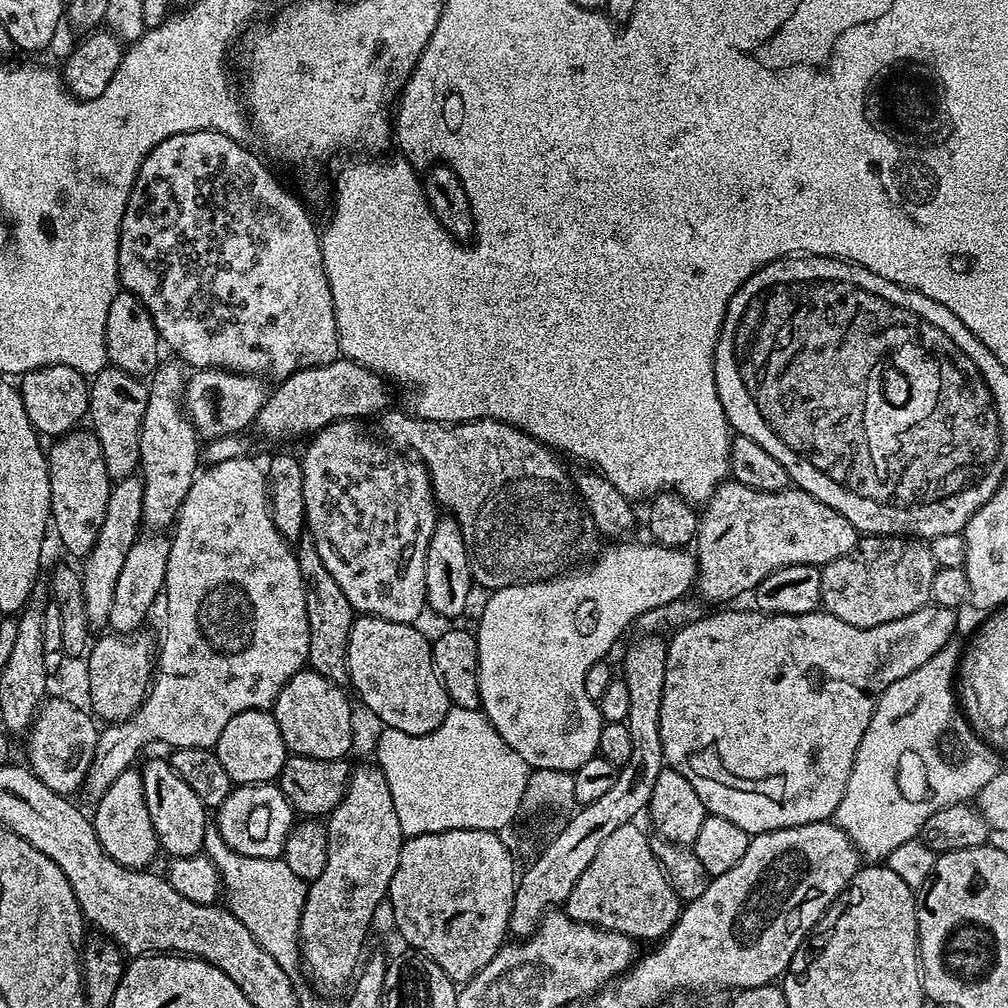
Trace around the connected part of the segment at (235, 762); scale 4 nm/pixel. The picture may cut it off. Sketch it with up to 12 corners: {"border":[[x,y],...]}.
{"border":[[234,714],[214,751],[236,786],[275,781],[290,755],[276,717]]}

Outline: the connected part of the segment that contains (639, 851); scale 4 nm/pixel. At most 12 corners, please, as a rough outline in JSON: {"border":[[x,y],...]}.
{"border":[[618,826],[570,890],[579,924],[656,942],[679,920],[649,833]]}

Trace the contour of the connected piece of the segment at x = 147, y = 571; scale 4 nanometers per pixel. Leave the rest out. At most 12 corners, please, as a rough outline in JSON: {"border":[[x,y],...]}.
{"border":[[144,534],[114,585],[108,628],[136,634],[164,590],[171,539]]}

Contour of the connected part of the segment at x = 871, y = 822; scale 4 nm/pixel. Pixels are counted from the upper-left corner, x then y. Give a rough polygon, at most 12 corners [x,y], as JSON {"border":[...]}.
{"border":[[958,648],[878,697],[834,823],[919,890],[920,835],[1002,770],[936,756]]}

